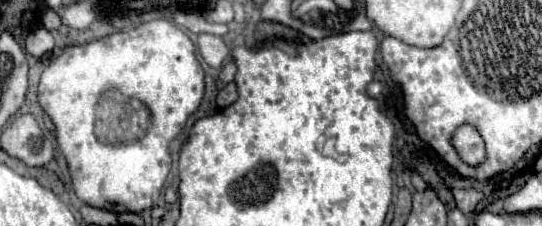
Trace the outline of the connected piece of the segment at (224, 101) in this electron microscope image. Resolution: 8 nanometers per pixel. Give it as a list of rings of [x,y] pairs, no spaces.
[[[229,82],[223,90],[219,90],[219,94],[217,94],[217,106],[219,108],[227,108],[235,100],[237,100],[237,86],[235,86],[235,82]]]

